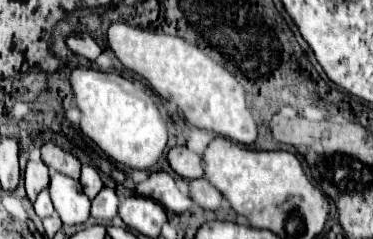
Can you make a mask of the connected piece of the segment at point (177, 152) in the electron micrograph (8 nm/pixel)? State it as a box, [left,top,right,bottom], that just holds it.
[167,145,203,179]

